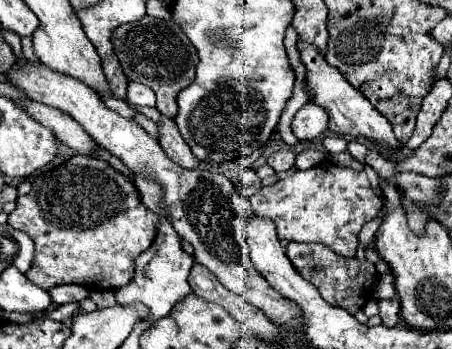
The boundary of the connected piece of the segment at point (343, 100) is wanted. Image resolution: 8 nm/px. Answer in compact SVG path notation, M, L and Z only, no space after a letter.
M298 41L296 43L298 47L298 53L300 53L300 61L302 65L306 67L306 87L310 91L310 101L316 103L318 107L326 109L328 111L328 117L330 117L330 129L334 133L340 133L340 135L352 135L352 137L368 137L368 139L374 139L374 141L380 141L380 143L386 143L394 149L402 149L402 145L396 141L394 133L392 133L392 125L388 123L388 119L384 119L384 115L380 115L372 105L370 101L360 95L360 91L356 91L342 75L336 67L330 67L324 59L324 55L320 53L320 49L312 43L304 43L304 41Z

